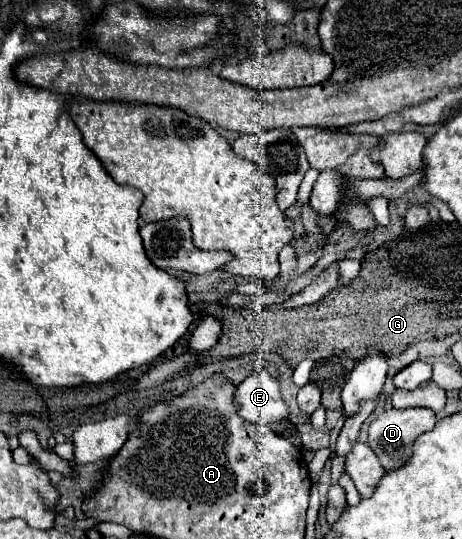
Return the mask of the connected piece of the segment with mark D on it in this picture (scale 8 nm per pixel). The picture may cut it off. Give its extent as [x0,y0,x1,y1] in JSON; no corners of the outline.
[368,408,436,470]

